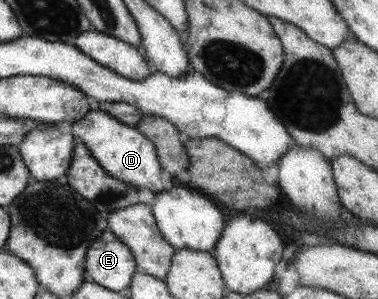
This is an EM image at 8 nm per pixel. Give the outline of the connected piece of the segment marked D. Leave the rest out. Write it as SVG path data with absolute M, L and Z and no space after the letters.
M90 110L82 119L71 124L70 128L75 137L90 148L91 154L102 164L104 171L114 179L138 189L150 189L156 194L165 189L157 148L138 127L129 126L106 111Z

